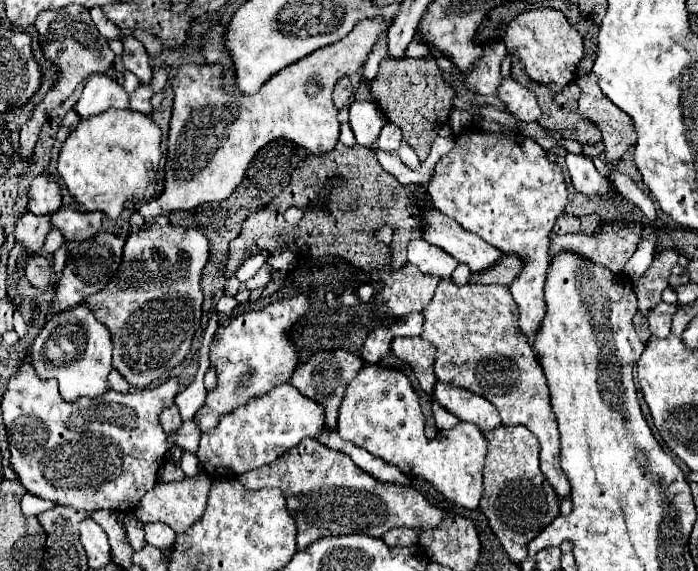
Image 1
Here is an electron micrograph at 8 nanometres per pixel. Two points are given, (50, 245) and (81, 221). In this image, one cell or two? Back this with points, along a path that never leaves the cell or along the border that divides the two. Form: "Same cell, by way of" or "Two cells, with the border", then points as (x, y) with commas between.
Two cells, with the border (51, 227), (59, 228), (62, 231), (62, 234), (64, 235), (65, 241)

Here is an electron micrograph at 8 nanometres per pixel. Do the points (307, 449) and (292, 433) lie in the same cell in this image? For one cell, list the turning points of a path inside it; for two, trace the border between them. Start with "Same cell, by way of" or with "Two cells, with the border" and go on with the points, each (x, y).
Two cells, with the border (267, 464), (275, 462), (279, 455), (285, 454), (294, 446), (298, 446), (304, 438), (313, 438), (329, 449), (334, 449), (347, 455)

